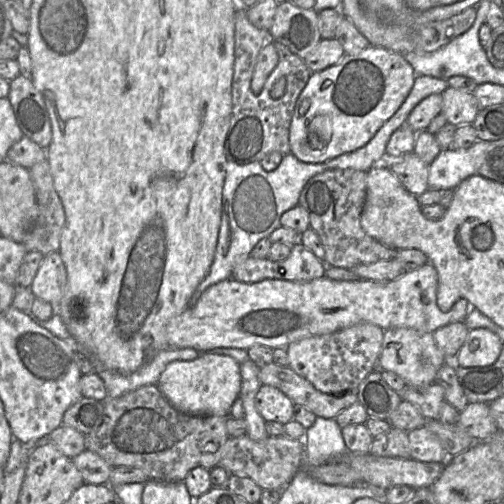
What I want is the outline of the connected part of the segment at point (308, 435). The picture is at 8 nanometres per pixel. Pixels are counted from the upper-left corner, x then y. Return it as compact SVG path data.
M317 417L314 424L306 429L304 436L305 463L319 466L336 456L349 452L335 419Z

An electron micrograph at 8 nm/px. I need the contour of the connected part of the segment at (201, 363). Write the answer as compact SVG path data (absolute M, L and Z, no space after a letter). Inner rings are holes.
M214 352L201 353L190 361L173 361L161 373L157 386L164 397L180 412L195 416L230 416L230 410L240 395L242 378L240 364L231 356Z

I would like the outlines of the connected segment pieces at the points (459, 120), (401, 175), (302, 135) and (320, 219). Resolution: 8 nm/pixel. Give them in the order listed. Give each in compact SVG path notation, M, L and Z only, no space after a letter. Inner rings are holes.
M448 87L443 93L441 113L450 124L456 126L472 124L481 108L475 95L460 89Z
M414 152L392 158L389 161L389 168L403 186L416 197L429 189L429 164L425 163Z
M371 45L355 55L345 53L337 64L313 72L294 107L289 128L290 152L302 162L322 163L363 147L400 108L416 76L400 53Z
M332 169L312 177L301 191L298 204L309 215L309 225L325 249L325 263L352 269L360 264L394 259L398 249L385 246L369 236L361 226L361 214L367 196L367 171Z

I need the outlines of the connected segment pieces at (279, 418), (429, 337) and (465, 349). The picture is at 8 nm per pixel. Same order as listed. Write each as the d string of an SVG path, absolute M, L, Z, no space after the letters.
M262 385L255 396L256 409L266 422L287 424L293 419L294 405L284 393L271 385Z
M391 328L384 332L378 368L400 376L406 386L423 387L436 380L439 369L449 360L438 348L433 333L411 328Z
M486 328L470 329L465 343L454 358L454 364L464 368L490 366L498 359L503 341Z

